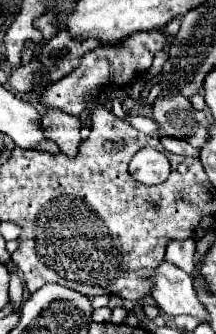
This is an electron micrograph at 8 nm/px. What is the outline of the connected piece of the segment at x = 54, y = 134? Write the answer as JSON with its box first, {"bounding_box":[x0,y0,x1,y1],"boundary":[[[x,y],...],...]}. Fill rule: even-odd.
{"bounding_box":[43,109,81,157],"boundary":[[[47,109],[43,121],[43,133],[47,139],[55,141],[61,149],[61,153],[69,155],[69,157],[75,157],[77,151],[79,151],[79,145],[81,145],[81,135],[79,135],[79,129],[81,129],[81,121],[73,115],[67,115],[59,109]]]}

